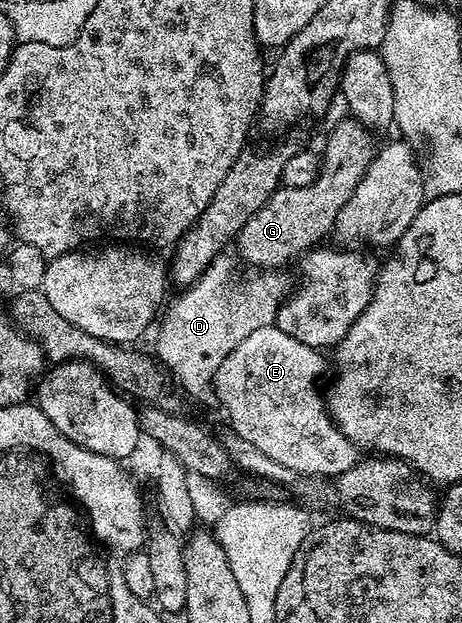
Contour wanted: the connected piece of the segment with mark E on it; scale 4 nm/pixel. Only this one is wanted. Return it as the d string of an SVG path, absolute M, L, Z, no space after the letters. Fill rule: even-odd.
M272 323L252 331L227 355L214 375L213 385L220 408L225 408L233 424L230 425L232 432L255 443L268 458L275 459L284 467L291 467L291 471L306 473L308 477L335 479L343 471L357 465L359 447L337 426L328 411L323 389L317 386L317 380L325 373L325 356L322 350L307 347L307 343L299 343L299 339L291 339L291 335L279 331Z

